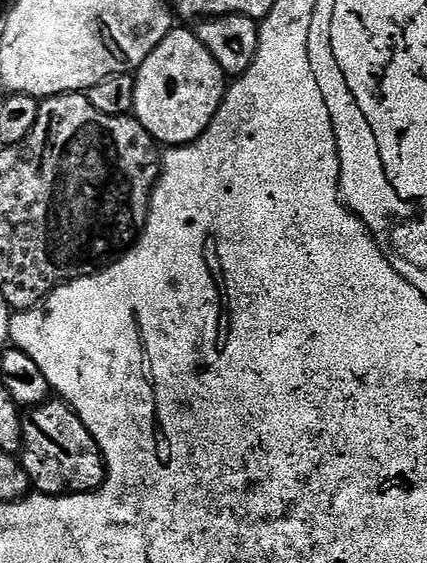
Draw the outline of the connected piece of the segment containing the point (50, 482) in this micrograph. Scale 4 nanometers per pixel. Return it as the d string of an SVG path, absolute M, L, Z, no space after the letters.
M50 398L37 408L27 409L22 415L22 446L18 453L20 465L26 470L33 489L45 496L77 496L83 492L95 492L104 484L106 469L104 455L100 453L98 442L82 426L80 414L59 398Z

